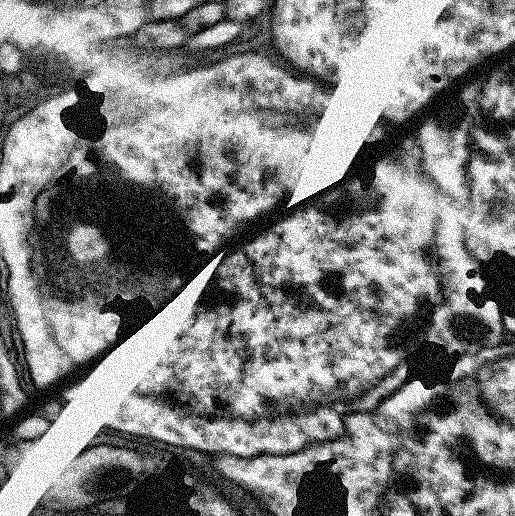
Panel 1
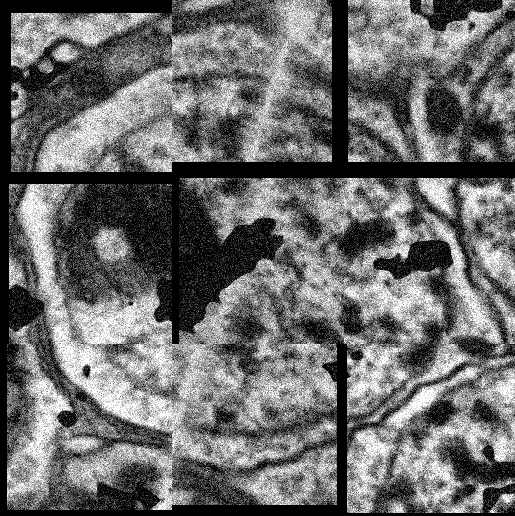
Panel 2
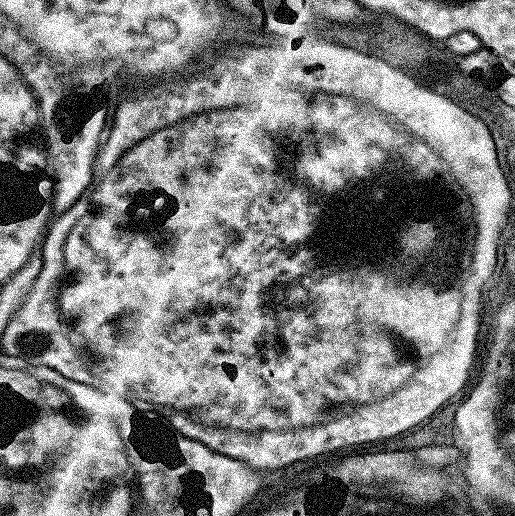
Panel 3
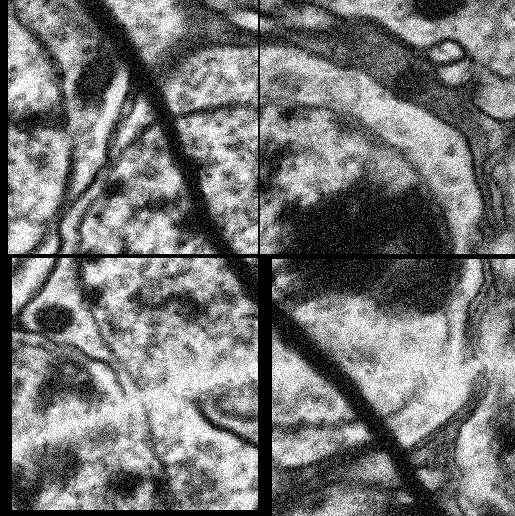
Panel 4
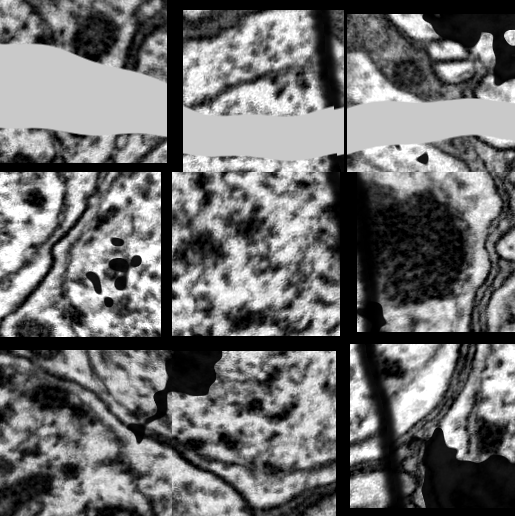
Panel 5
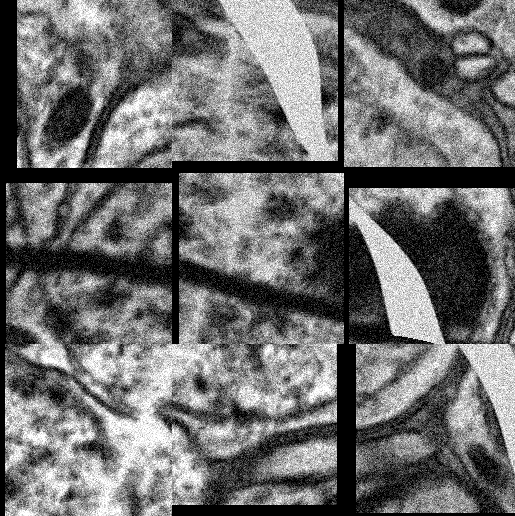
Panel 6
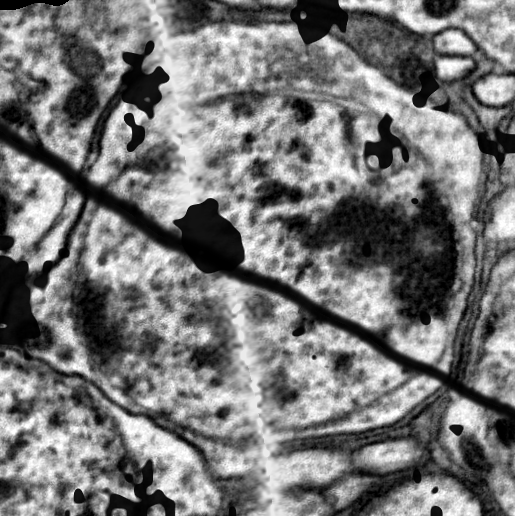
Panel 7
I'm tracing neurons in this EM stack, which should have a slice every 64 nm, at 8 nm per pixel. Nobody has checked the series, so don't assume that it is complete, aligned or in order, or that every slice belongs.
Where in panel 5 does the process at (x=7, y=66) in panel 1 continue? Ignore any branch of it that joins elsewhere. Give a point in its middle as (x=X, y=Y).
(x=452, y=73)

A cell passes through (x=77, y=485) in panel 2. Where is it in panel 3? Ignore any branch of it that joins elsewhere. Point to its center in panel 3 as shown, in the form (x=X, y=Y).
(x=419, y=477)

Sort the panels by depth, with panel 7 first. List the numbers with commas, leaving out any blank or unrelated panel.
7, 6, 5, 4, 3, 2, 1

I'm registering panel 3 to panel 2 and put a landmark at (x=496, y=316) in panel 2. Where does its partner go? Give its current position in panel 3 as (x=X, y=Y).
(x=11, y=307)

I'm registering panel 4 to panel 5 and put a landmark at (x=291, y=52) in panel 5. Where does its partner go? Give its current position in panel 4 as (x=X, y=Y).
(x=232, y=89)

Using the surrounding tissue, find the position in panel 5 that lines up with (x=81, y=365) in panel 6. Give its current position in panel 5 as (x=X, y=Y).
(x=105, y=387)

